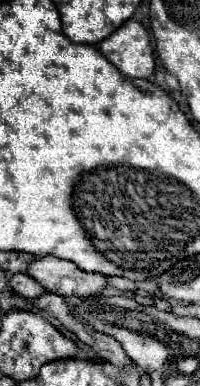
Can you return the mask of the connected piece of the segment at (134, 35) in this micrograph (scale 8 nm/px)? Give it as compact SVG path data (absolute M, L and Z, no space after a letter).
M127 20L127 24L105 38L99 44L99 50L129 78L149 78L155 72L155 58L149 34L135 20Z

